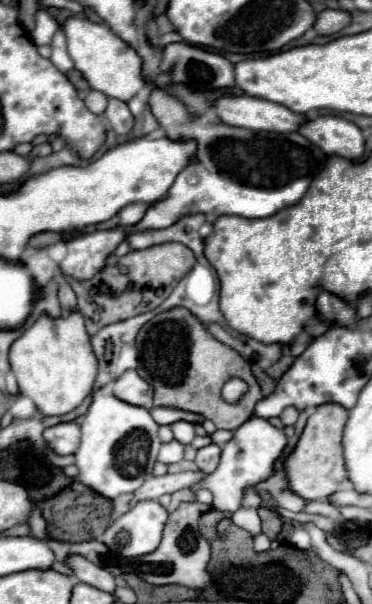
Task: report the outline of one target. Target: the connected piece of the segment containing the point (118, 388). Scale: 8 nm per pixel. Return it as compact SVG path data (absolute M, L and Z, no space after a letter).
M128 370L124 372L114 384L112 384L112 392L116 398L132 404L132 406L142 406L146 410L152 408L152 390L150 384L146 380L142 380L138 376L136 370Z

